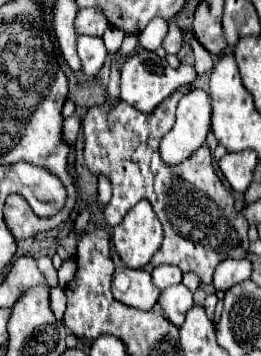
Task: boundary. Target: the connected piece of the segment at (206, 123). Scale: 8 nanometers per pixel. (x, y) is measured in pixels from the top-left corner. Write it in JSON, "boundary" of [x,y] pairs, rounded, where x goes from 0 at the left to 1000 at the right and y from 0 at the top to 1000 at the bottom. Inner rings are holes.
{"boundary":[[[766,244],[728,250],[674,301],[674,346],[651,379],[613,402],[613,435],[636,458],[674,463],[728,441],[789,390],[805,357],[812,301],[797,261]]]}

